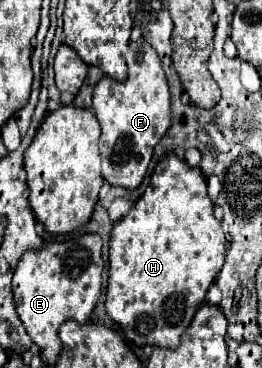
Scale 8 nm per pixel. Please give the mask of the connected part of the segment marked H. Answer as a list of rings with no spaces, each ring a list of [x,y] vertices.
[[[169,153],[163,163],[165,169],[153,171],[149,187],[137,199],[135,207],[113,225],[105,309],[135,345],[175,347],[179,345],[179,337],[191,323],[195,311],[201,307],[209,285],[223,267],[225,235],[221,221],[215,219],[215,207],[207,195],[207,181],[201,169],[189,167],[187,161],[175,153]]]

